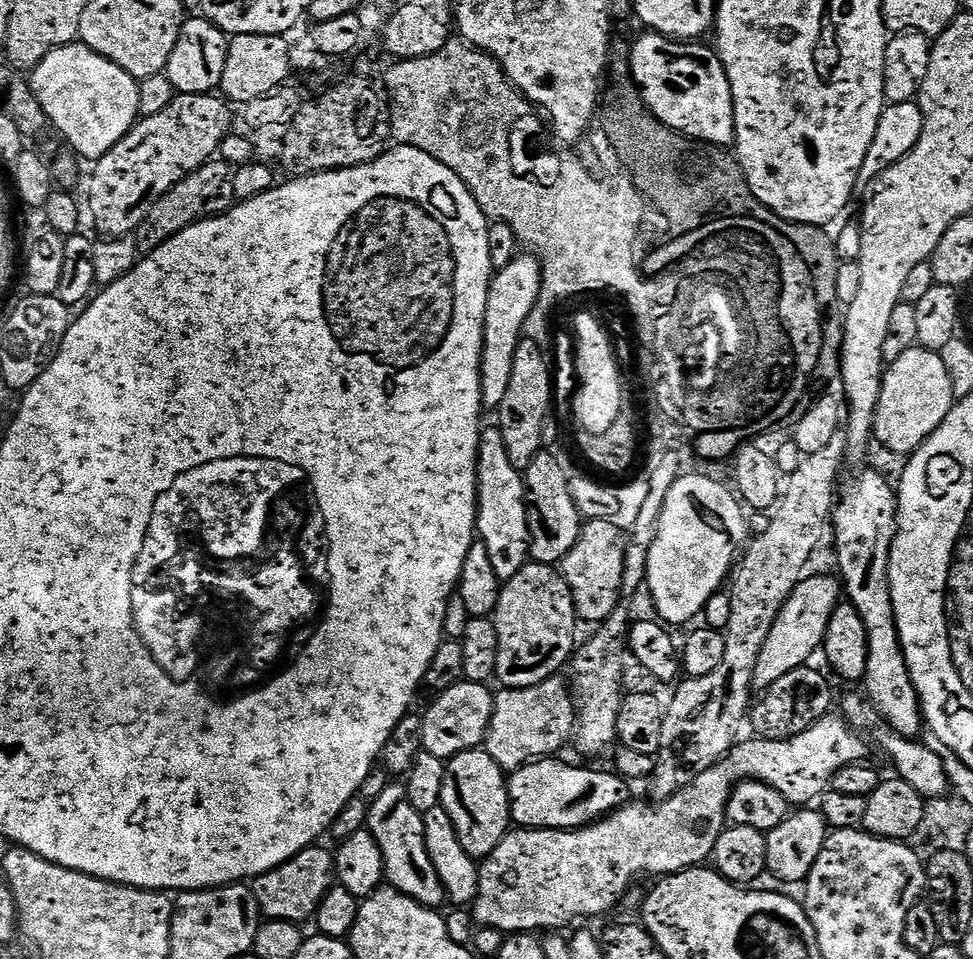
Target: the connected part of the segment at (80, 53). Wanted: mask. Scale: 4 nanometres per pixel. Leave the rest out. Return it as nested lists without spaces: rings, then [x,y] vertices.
[[[82,43],[67,44],[31,69],[30,83],[48,116],[49,125],[68,139],[67,147],[89,162],[100,160],[136,125],[139,83]]]

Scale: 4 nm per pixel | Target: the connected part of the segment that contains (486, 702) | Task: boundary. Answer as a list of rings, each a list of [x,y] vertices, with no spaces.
[[[461,680],[460,683],[450,686],[446,694],[435,697],[428,708],[428,713],[423,713],[422,738],[424,739],[423,751],[434,754],[434,758],[442,758],[445,762],[452,760],[466,750],[480,748],[487,738],[487,730],[491,724],[493,708],[493,689],[488,689],[487,683],[476,684],[472,680]]]

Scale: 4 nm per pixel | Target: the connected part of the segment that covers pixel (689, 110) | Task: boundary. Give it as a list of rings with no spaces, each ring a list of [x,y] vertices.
[[[651,30],[643,34],[632,44],[632,77],[646,106],[685,138],[735,145],[734,102],[720,57],[704,42],[681,42]]]

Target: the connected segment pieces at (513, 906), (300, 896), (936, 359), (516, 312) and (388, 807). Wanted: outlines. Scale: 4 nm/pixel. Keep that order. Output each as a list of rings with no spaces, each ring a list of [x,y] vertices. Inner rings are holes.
[[[823,716],[814,722],[814,726],[810,726],[810,730],[802,730],[802,734],[789,740],[745,739],[737,743],[713,768],[698,774],[690,786],[678,790],[669,800],[648,804],[628,802],[584,828],[516,828],[509,831],[502,842],[498,842],[494,854],[487,856],[480,864],[480,889],[470,908],[475,923],[486,928],[496,928],[505,934],[536,934],[541,931],[539,928],[564,930],[567,924],[583,916],[600,916],[610,911],[635,885],[632,883],[636,876],[643,872],[651,878],[663,878],[674,872],[683,872],[685,868],[703,865],[712,855],[714,842],[718,842],[724,833],[724,815],[728,800],[732,797],[732,789],[745,780],[761,780],[766,786],[778,790],[778,794],[782,794],[789,805],[811,805],[831,785],[834,774],[849,768],[851,764],[869,759],[868,744],[856,733],[859,731],[847,719],[837,716]]]
[[[313,846],[302,850],[290,862],[257,876],[250,887],[260,907],[261,917],[270,920],[285,920],[291,924],[300,924],[304,920],[311,921],[320,909],[322,898],[334,886],[336,862],[331,851]]]
[[[919,346],[906,350],[898,362],[887,365],[884,373],[876,411],[875,443],[892,452],[915,452],[924,439],[934,434],[940,423],[950,416],[953,403],[950,374],[946,374],[940,354]]]
[[[517,255],[516,259],[510,262],[510,266],[499,269],[493,275],[492,285],[488,287],[480,367],[482,402],[485,409],[499,409],[502,398],[506,398],[506,389],[510,387],[510,374],[514,371],[514,354],[517,353],[524,336],[526,318],[530,318],[534,306],[540,299],[541,283],[542,265],[535,255]]]
[[[389,782],[386,790],[382,790],[378,798],[370,801],[366,830],[372,835],[374,842],[378,842],[378,850],[382,850],[387,887],[414,898],[414,902],[422,906],[439,909],[440,903],[445,903],[446,900],[444,887],[426,850],[424,817],[418,810],[414,810],[414,806],[410,806],[403,783]]]

